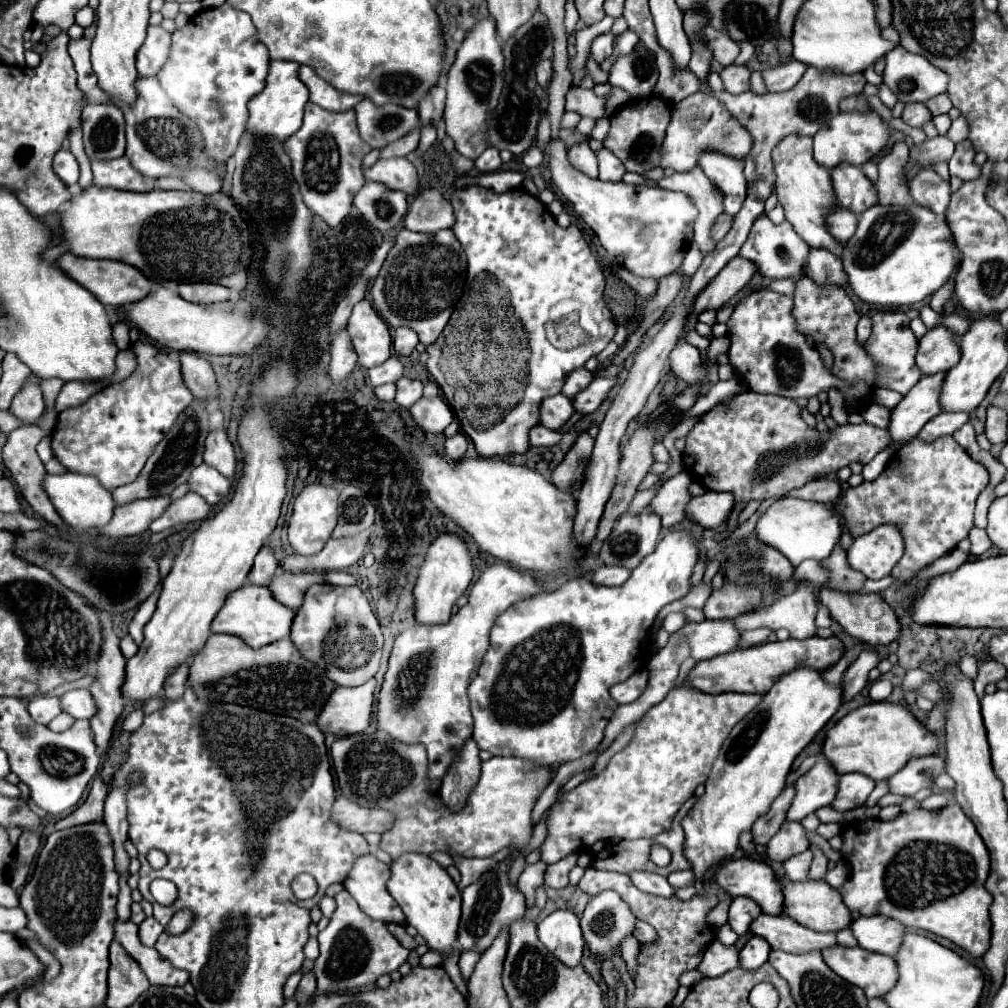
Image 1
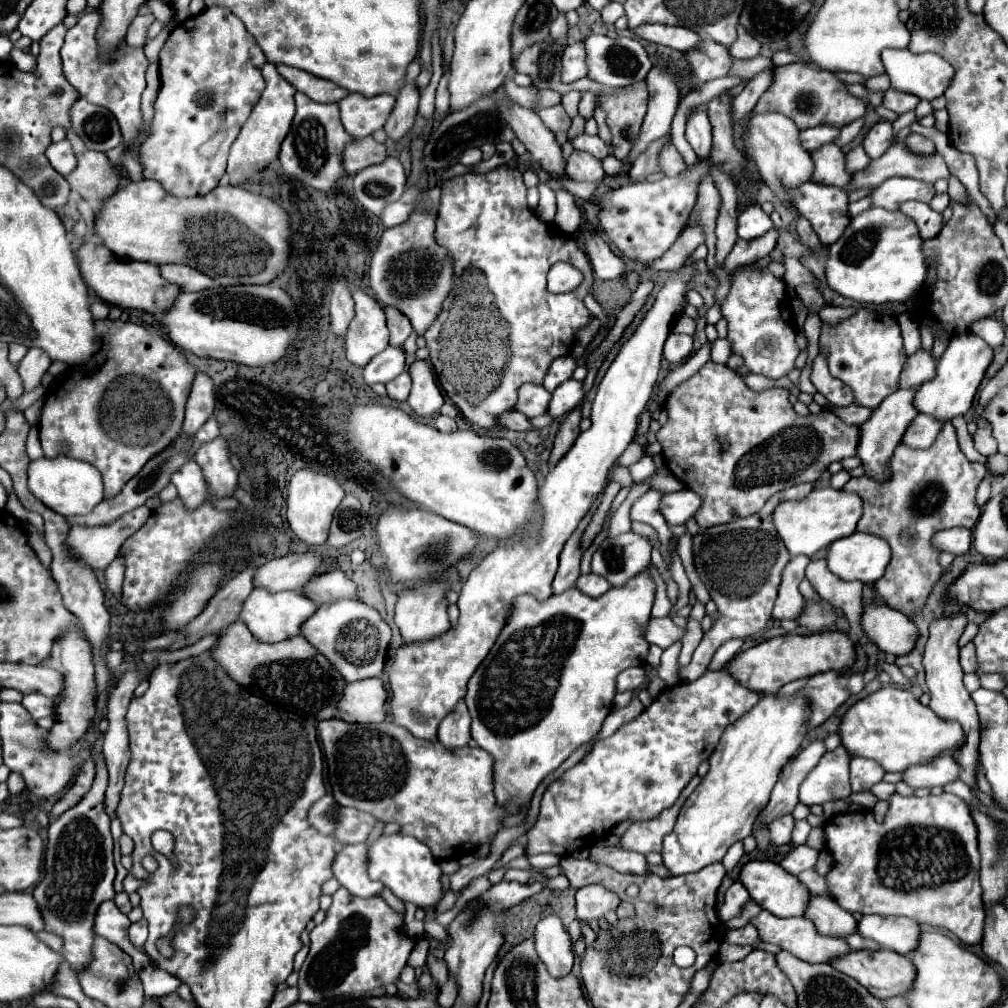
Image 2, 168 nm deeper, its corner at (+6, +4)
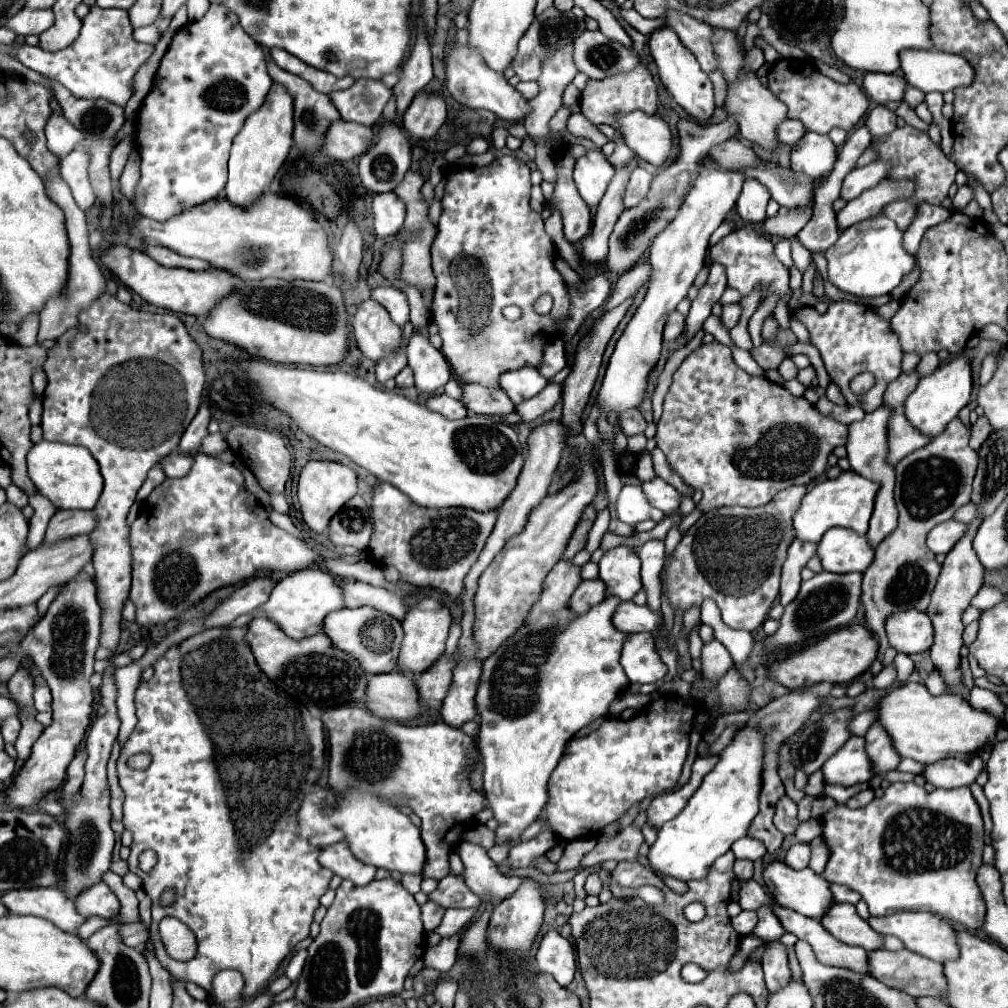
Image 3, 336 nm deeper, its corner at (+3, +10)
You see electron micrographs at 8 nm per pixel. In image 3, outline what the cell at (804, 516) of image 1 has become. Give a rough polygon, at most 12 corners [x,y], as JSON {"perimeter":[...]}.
{"perimeter":[[845,471],[807,491],[797,539],[867,533],[877,483]]}

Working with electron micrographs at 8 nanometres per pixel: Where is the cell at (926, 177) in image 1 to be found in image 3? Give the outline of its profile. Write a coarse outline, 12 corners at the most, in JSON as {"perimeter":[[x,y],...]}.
{"perimeter":[[883,179],[839,213],[843,231],[915,193],[909,179]]}

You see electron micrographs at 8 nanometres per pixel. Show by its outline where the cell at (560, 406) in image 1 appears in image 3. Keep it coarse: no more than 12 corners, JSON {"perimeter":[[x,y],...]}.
{"perimeter":[[529,367],[507,371],[501,389],[515,405],[541,393],[547,379]]}

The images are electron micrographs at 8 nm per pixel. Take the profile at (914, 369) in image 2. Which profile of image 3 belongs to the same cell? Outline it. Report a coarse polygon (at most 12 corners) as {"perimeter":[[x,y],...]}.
{"perimeter":[[919,371],[901,373],[889,383],[885,405],[903,405],[919,383]]}

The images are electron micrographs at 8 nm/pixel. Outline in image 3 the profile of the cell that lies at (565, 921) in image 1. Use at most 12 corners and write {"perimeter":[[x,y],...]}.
{"perimeter":[[555,929],[543,935],[535,959],[561,987],[573,981],[575,950]]}

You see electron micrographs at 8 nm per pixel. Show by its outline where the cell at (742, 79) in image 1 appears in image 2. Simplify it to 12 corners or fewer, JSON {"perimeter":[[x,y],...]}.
{"perimeter":[[712,39],[700,51],[686,51],[692,73],[702,83],[726,77],[728,49]]}

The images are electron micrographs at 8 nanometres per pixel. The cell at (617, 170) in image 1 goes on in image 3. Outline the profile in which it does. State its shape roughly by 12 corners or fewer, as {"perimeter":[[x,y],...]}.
{"perimeter":[[573,113],[567,131],[591,139],[597,147],[609,141],[587,117]]}

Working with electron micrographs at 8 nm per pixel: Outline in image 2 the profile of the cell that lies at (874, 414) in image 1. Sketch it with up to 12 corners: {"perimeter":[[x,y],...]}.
{"perimeter":[[860,405],[830,407],[844,423],[862,425],[872,409]]}

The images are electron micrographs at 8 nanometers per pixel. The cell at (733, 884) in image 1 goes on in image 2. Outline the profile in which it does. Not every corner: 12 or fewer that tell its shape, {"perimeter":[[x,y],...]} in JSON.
{"perimeter":[[748,861],[740,881],[776,917],[802,917],[810,891],[774,861]]}

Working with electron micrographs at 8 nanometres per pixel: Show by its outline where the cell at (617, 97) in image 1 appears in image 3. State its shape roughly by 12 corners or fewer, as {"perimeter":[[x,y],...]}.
{"perimeter":[[621,137],[615,141],[615,151],[609,157],[611,165],[619,169],[623,161],[633,157],[631,149]]}

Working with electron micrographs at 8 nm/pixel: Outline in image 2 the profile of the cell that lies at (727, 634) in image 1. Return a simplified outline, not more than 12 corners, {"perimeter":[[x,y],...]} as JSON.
{"perimeter":[[652,617],[644,625],[644,639],[668,649],[682,639],[684,629],[670,617]]}

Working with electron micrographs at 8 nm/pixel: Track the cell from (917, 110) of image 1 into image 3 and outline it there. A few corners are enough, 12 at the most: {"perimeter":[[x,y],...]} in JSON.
{"perimeter":[[865,73],[873,101],[903,101],[907,81],[899,75]]}

